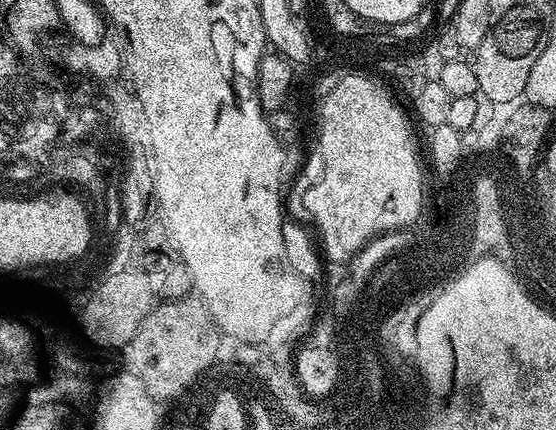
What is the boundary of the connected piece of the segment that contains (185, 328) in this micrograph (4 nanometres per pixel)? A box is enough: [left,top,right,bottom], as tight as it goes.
[125,298,220,399]

